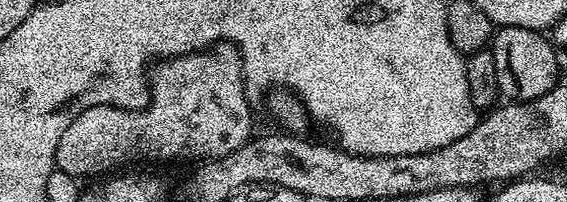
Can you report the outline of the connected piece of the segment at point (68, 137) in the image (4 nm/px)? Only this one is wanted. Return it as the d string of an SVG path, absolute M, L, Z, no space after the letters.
M216 42L213 47L206 49L204 52L195 54L181 54L177 58L167 58L156 63L157 71L151 74L151 101L143 110L124 110L118 106L92 106L87 108L87 112L83 112L79 116L75 116L71 120L71 124L67 124L67 132L63 132L63 140L59 151L59 169L67 172L71 177L78 180L84 178L92 179L94 176L105 176L110 172L116 171L118 168L125 168L128 162L137 162L140 158L197 158L196 160L212 160L222 158L231 152L235 152L244 142L248 142L251 137L249 129L253 126L253 118L249 115L249 105L251 99L245 92L245 73L243 72L243 64L241 63L241 51L231 42Z

